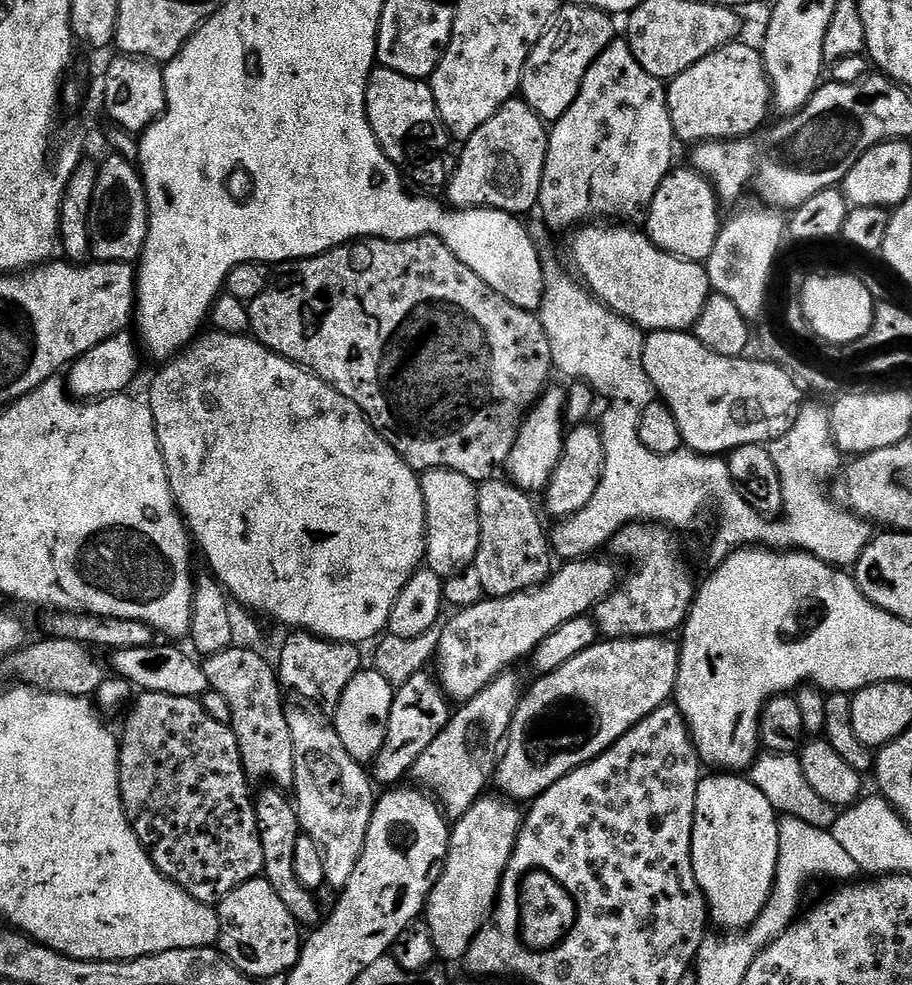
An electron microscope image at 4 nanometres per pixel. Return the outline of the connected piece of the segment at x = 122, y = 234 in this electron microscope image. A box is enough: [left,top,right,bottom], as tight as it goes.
[88,154,148,261]

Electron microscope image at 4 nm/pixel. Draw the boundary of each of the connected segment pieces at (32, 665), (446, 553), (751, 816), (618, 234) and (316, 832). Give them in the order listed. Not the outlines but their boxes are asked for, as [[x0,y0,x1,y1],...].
[[6,638,106,697],[420,468,478,578],[692,774,780,930],[572,226,713,333],[288,712,378,890]]

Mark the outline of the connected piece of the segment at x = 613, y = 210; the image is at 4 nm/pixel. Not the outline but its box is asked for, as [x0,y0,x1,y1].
[540,39,677,229]

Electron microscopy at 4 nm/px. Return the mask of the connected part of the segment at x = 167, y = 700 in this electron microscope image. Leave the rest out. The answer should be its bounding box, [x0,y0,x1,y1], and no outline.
[118,692,264,905]

